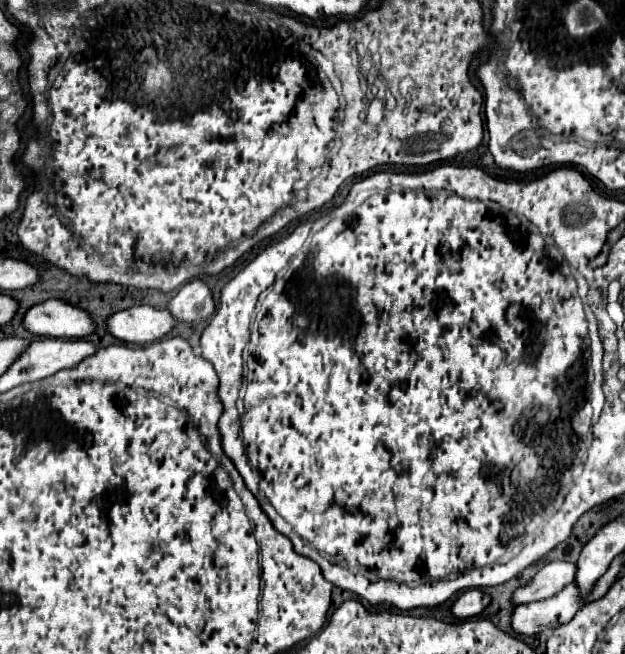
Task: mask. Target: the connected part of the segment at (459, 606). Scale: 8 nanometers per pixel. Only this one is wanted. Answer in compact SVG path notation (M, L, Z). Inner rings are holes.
M468 590L462 592L456 602L452 604L452 616L458 620L466 620L478 616L490 604L490 596L482 590Z

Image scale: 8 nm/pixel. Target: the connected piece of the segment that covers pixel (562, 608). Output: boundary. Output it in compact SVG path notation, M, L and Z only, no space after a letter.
M568 584L560 594L542 602L520 604L512 612L512 630L520 636L534 636L546 628L568 624L574 614L584 606L578 598L576 584Z

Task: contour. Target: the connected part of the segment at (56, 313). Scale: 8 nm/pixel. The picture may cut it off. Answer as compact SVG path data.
M64 300L34 304L24 314L22 326L34 336L48 338L84 338L94 330L90 316Z

